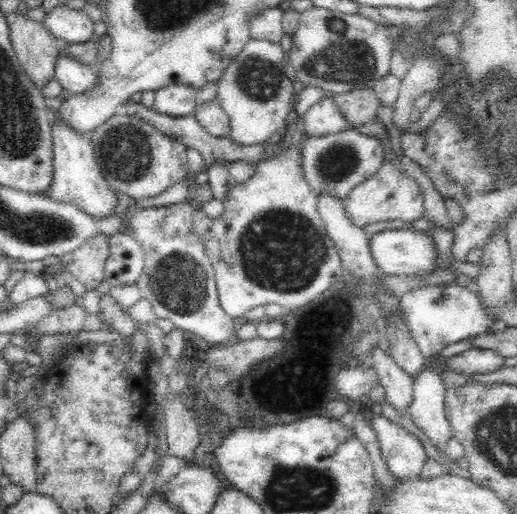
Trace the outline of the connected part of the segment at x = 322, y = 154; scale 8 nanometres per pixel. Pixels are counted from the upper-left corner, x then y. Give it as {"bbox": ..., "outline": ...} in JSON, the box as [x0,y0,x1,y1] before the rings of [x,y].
{"bbox":[300,127,385,200],"outline":[[[353,127],[341,130],[341,132],[335,134],[327,134],[327,136],[307,136],[300,144],[300,167],[304,179],[311,187],[311,192],[316,195],[322,192],[343,200],[353,190],[353,187],[361,184],[361,182],[377,172],[379,166],[385,161],[383,148],[381,139],[361,134]]]}

